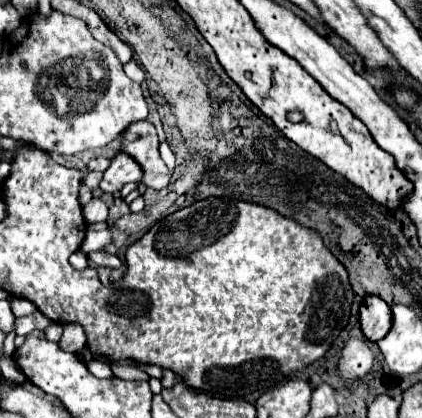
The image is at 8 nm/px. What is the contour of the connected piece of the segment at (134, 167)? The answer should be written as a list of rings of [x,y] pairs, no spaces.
[[[119,151],[119,153],[111,159],[109,167],[105,169],[99,187],[101,187],[105,193],[117,193],[117,191],[121,191],[123,185],[127,185],[127,183],[137,183],[138,190],[141,195],[143,195],[146,186],[141,182],[141,179],[143,179],[143,171],[141,171],[139,163],[135,163],[127,153]]]

